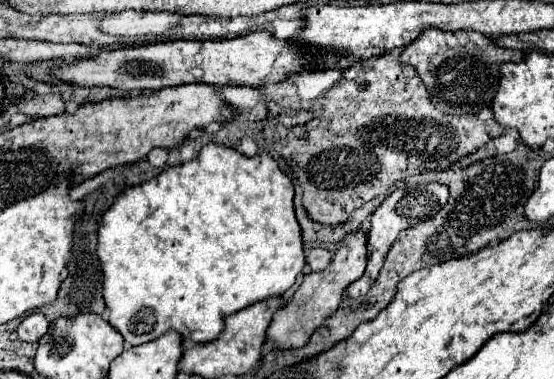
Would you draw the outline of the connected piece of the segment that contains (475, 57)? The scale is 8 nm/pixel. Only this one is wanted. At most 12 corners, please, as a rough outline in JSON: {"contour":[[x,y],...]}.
{"contour":[[422,32],[400,60],[444,114],[490,108],[522,50],[480,32]]}

